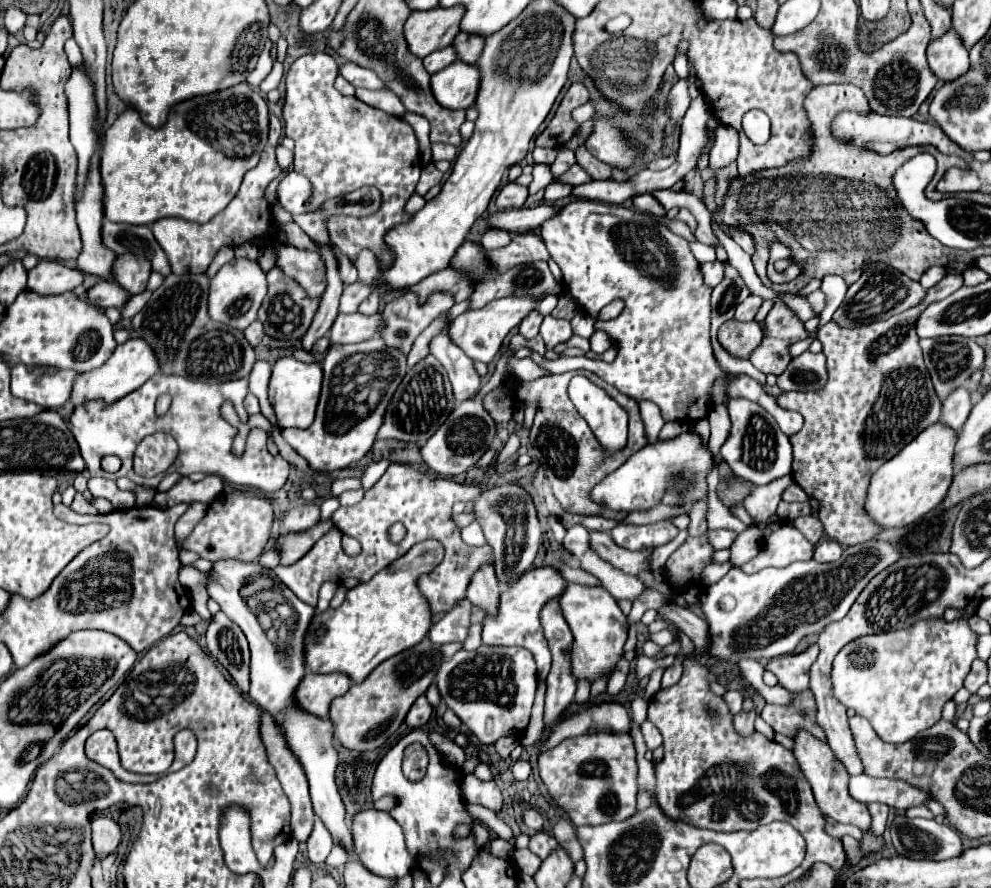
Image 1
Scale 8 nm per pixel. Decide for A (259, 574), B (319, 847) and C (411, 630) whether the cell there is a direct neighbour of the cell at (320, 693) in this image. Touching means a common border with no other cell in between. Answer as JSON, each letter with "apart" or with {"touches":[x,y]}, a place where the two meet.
{"A":{"touches":[301,707]},"B":"apart","C":{"touches":[332,672]}}

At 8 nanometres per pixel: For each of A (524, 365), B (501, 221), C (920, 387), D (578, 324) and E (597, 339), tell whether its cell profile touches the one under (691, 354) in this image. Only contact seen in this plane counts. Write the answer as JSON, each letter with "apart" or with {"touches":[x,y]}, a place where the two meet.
{"A":{"touches":[539,365]},"B":{"touches":[548,219]},"C":{"touches":[794,411]},"D":{"touches":[585,312]},"E":{"touches":[609,334]}}

